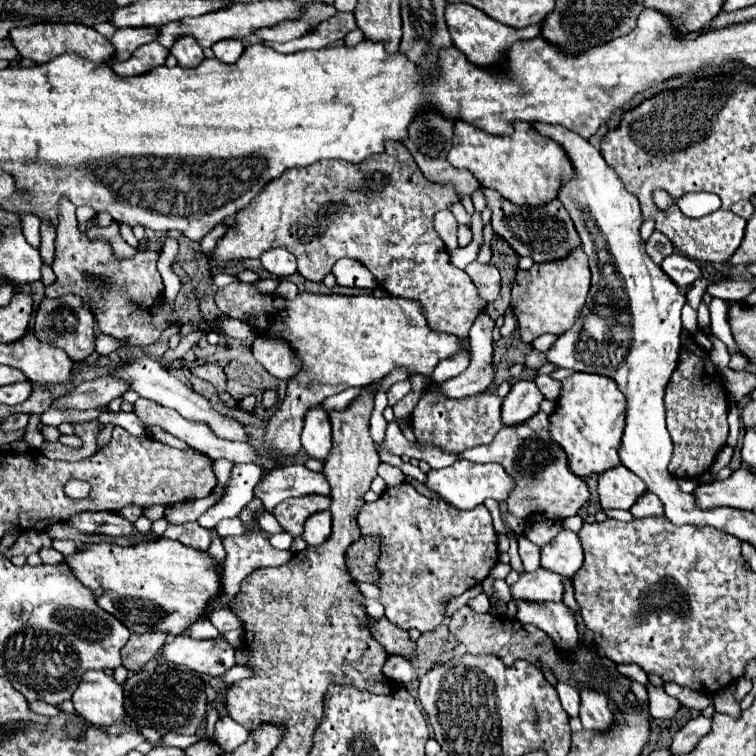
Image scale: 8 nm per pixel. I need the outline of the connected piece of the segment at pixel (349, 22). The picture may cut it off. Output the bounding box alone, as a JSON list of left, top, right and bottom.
[266,13,356,53]

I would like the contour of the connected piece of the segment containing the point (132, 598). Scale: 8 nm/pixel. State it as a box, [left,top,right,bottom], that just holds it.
[66,537,222,637]

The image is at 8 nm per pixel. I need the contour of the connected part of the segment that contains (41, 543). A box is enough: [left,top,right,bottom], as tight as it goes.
[6,531,52,557]

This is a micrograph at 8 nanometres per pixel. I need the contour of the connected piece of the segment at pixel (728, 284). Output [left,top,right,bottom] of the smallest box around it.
[706,279,752,301]

